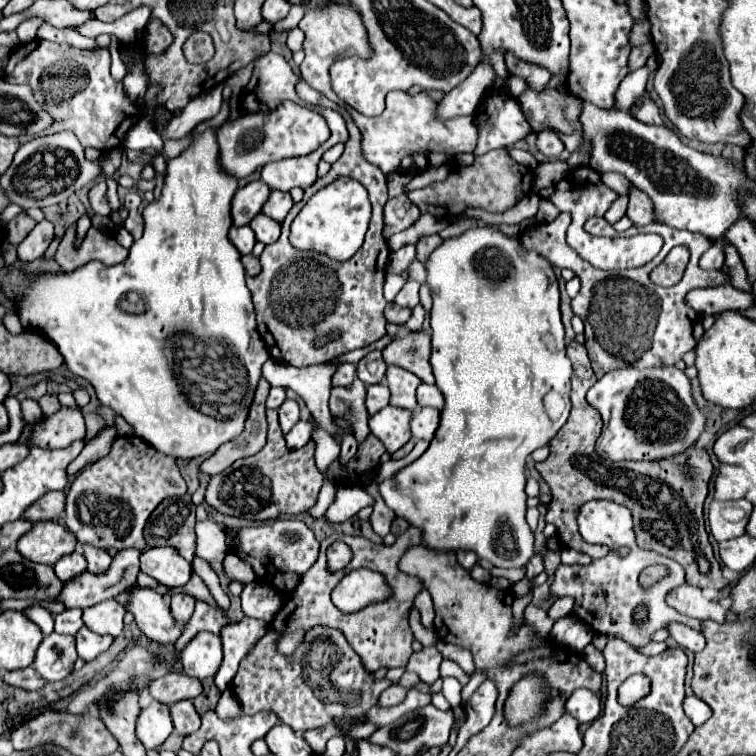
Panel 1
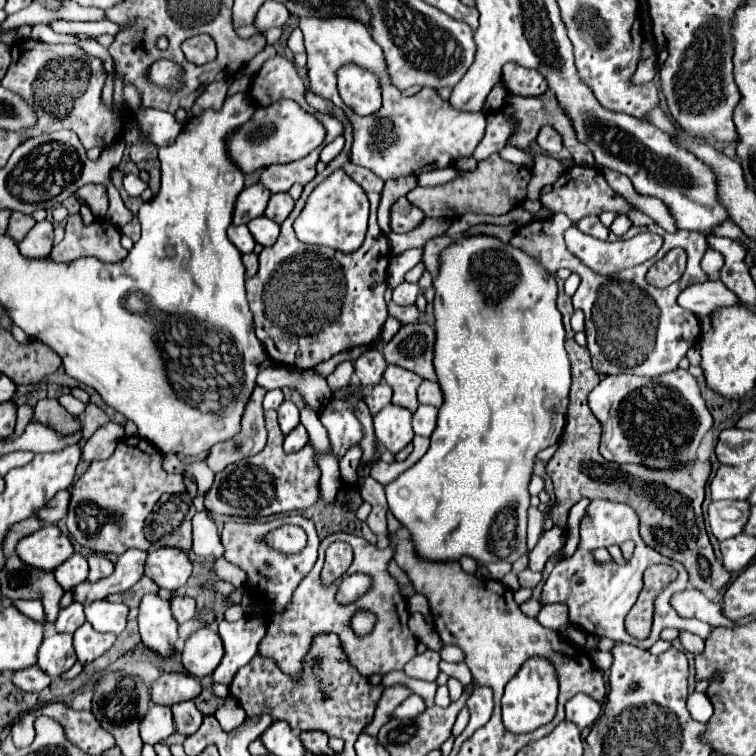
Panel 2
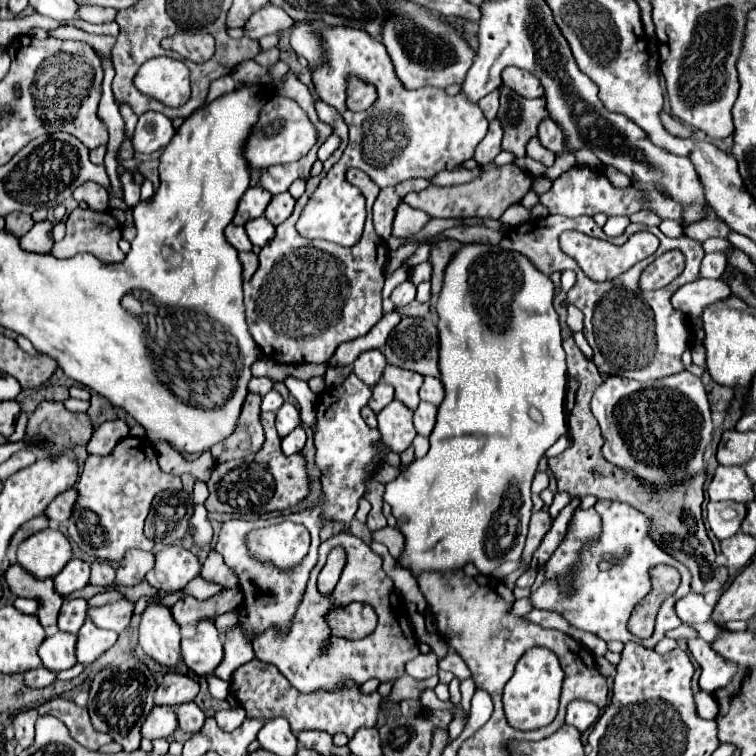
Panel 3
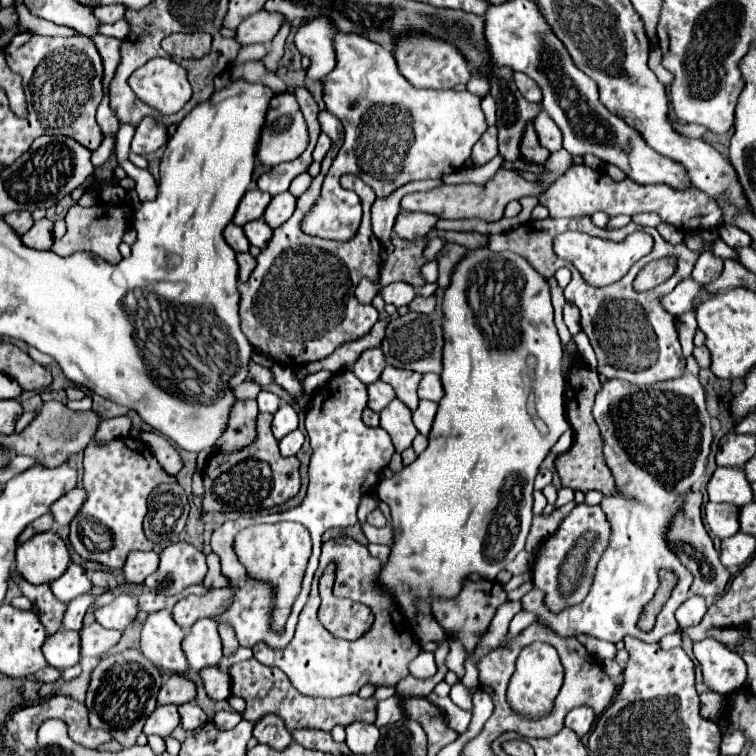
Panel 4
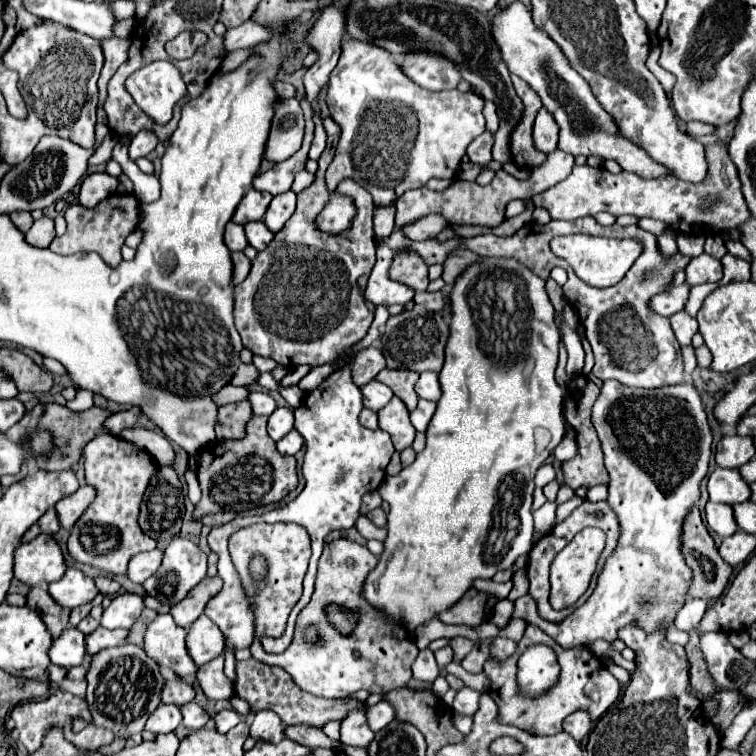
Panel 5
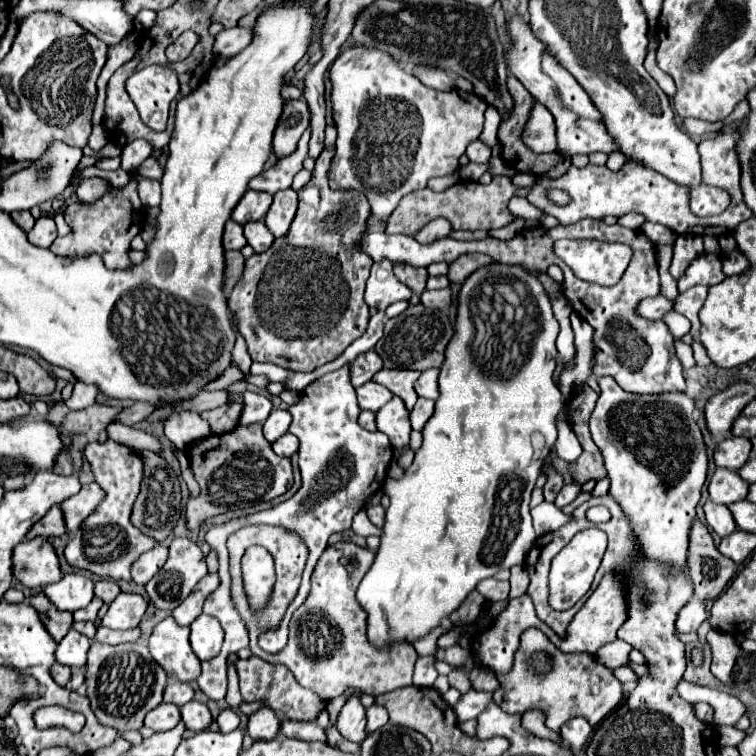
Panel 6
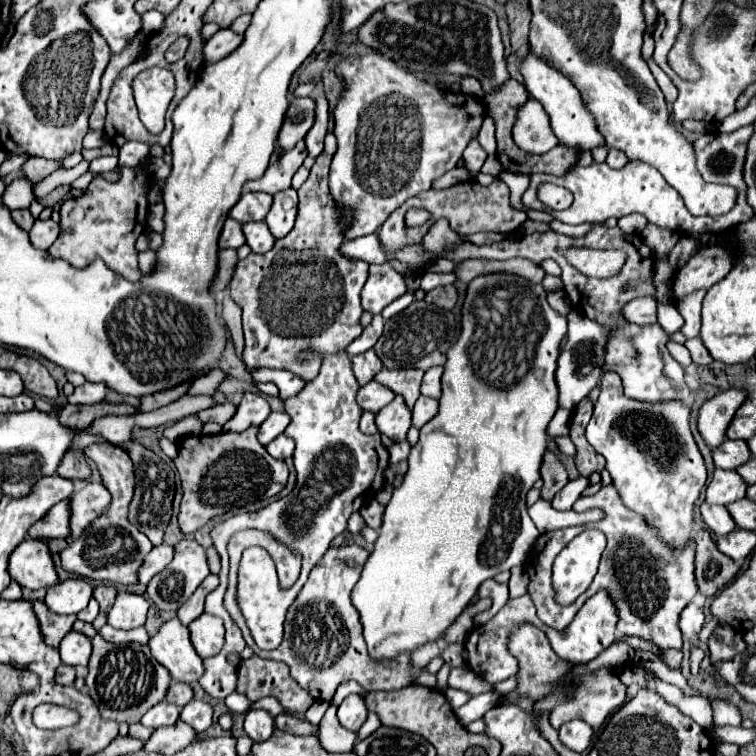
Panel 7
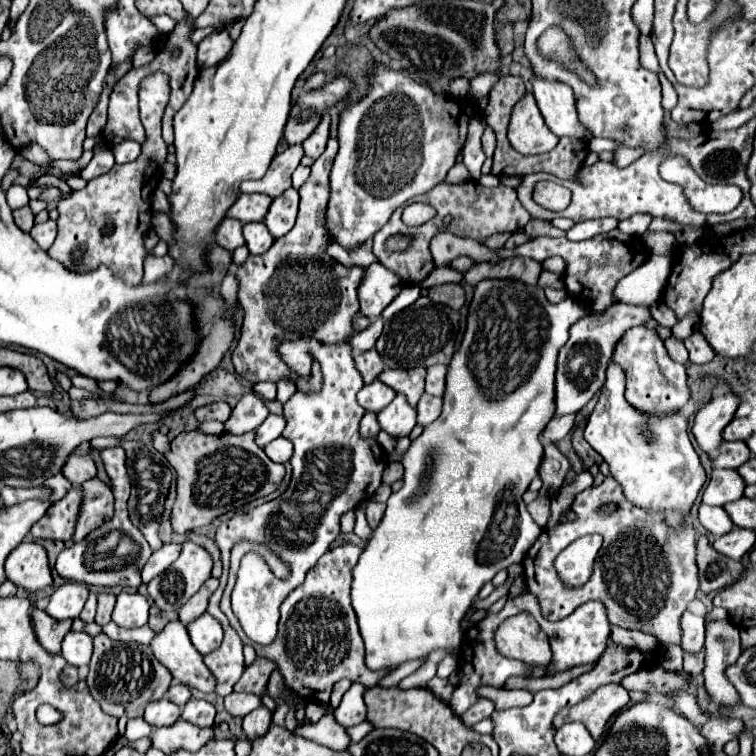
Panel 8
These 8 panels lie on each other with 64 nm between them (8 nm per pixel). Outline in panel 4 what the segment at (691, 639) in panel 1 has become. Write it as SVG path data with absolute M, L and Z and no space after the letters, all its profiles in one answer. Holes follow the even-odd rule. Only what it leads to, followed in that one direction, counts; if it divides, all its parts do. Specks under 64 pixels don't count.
M704 638L694 642L694 656L702 666L704 684L718 694L732 692L740 688L746 680L744 660L730 652L722 642L714 638Z

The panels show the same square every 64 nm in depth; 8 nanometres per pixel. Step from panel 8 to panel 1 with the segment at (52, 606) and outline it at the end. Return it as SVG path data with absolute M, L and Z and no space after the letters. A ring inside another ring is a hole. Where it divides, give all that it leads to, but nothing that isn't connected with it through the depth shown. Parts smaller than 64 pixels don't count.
M72 552L68 556L62 556L56 564L54 564L54 570L56 570L56 576L66 582L74 576L78 576L80 572L84 572L86 568L86 560L82 556L82 552Z

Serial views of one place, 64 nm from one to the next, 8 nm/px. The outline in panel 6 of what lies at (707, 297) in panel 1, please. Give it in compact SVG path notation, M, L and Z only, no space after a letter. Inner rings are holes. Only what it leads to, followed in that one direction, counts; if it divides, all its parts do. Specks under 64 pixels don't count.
M682 234L676 238L674 242L674 260L672 260L672 276L680 276L684 274L684 270L688 268L690 260L700 256L702 250L702 236L694 236L694 234ZM658 294L658 296L654 296L654 298L642 300L636 310L638 310L640 316L644 316L644 318L648 318L648 320L658 320L658 318L662 318L664 314L668 314L670 310L674 310L674 300L664 298L662 294Z

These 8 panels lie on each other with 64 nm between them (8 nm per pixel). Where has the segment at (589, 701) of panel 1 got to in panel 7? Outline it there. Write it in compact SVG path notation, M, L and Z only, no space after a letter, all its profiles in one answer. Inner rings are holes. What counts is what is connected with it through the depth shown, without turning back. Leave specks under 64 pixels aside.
M572 720L568 724L564 724L560 730L560 740L574 752L586 752L590 746L590 738L592 738L592 728L588 724L584 724L582 720Z

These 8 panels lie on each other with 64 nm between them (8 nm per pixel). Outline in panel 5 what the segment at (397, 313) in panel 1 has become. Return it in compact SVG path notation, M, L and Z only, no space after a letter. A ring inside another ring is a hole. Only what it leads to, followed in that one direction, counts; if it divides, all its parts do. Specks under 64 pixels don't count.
M416 292L414 296L414 304L422 304L426 310L430 312L438 312L444 308L444 300L440 292Z

